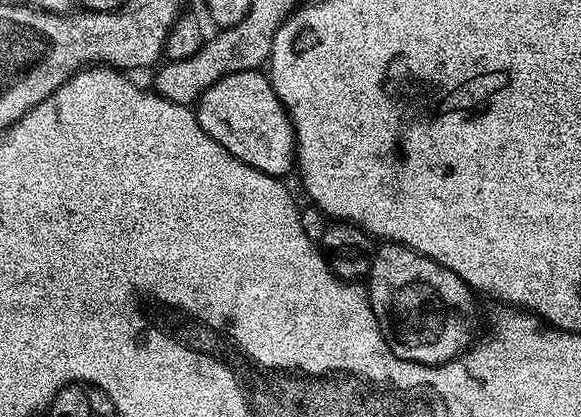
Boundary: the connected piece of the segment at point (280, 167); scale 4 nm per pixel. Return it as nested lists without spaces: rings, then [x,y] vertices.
[[[264,71],[231,73],[219,78],[196,99],[195,111],[205,133],[239,162],[278,178],[288,177],[288,172],[294,171],[297,139],[293,124]]]

